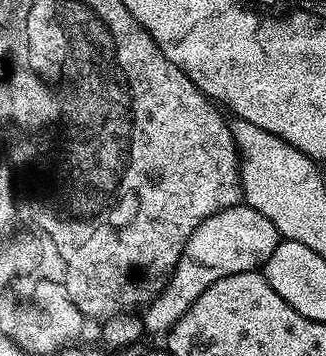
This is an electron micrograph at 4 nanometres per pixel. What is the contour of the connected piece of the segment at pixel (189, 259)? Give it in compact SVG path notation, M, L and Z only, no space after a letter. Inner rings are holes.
M244 204L227 207L211 215L193 232L178 260L170 282L158 298L152 300L142 315L144 331L148 334L170 333L189 306L213 283L231 274L254 272L262 269L280 242L279 231L263 214Z

